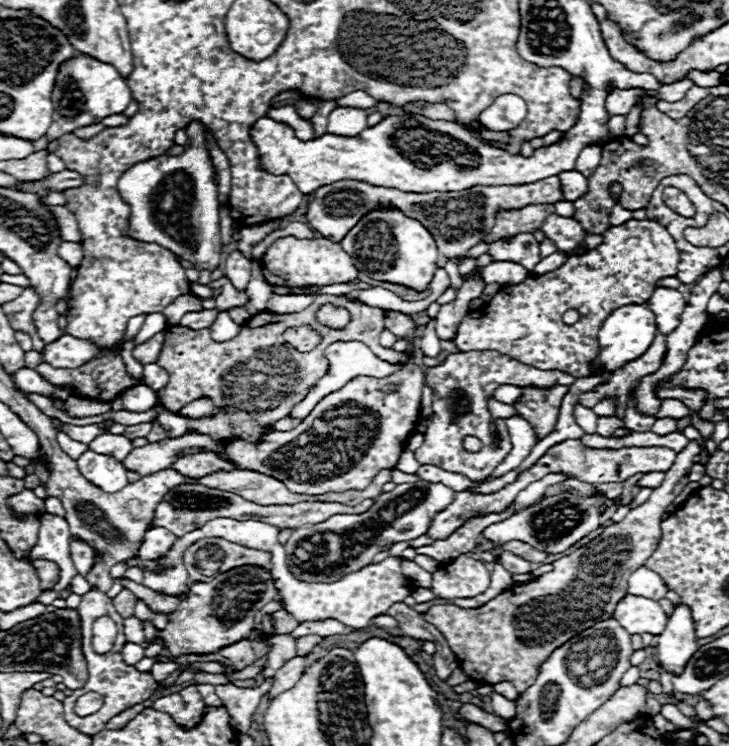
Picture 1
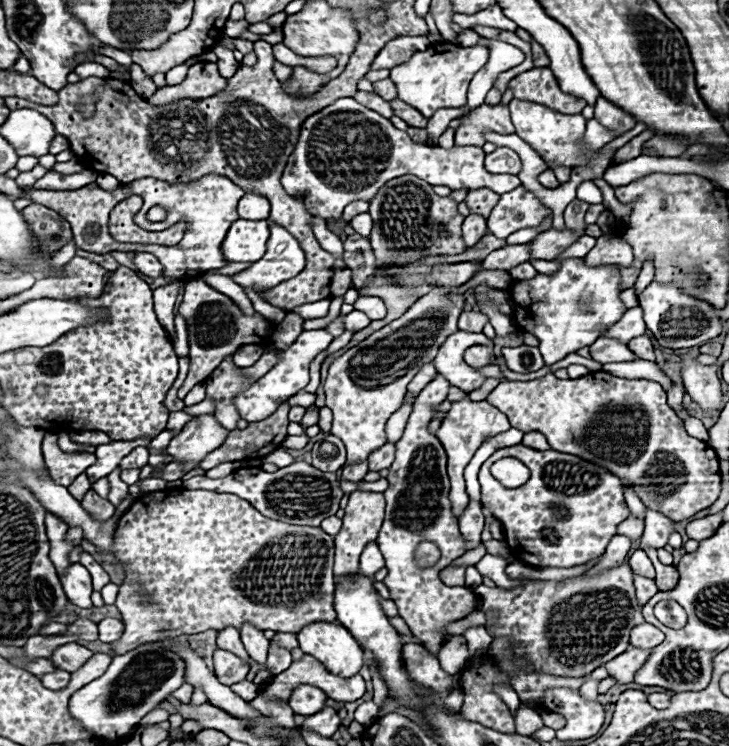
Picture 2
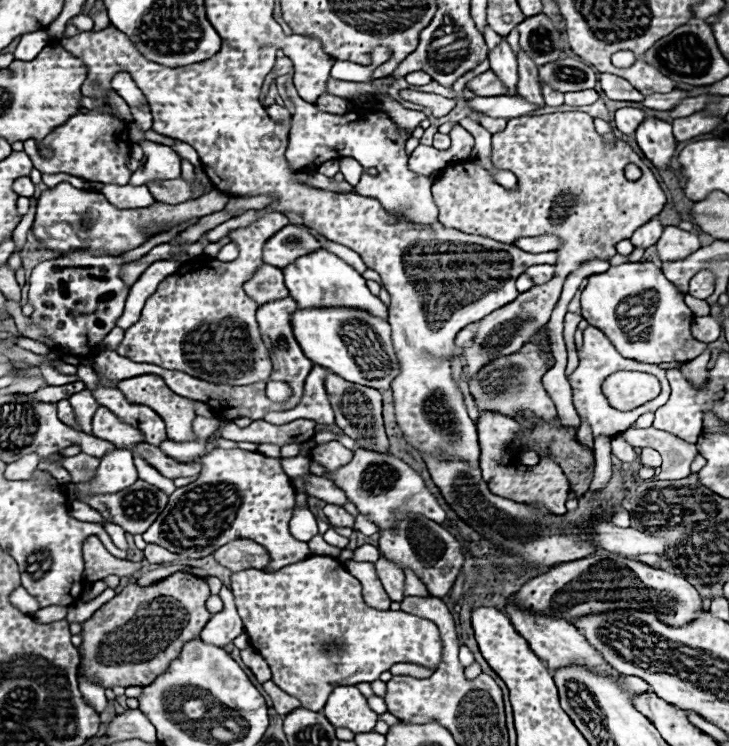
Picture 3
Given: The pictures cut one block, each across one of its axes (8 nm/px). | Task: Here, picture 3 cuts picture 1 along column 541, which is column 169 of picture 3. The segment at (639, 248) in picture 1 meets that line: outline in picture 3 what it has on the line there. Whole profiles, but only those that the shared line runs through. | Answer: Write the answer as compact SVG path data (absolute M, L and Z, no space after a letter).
M278 212L262 214L258 220L228 234L238 246L238 258L220 262L208 256L196 256L184 262L178 272L168 276L154 296L146 300L140 320L126 330L116 352L134 362L158 364L168 370L182 370L190 376L220 382L220 384L252 384L268 380L270 352L260 340L256 324L256 304L244 294L242 284L250 280L262 264L262 246L288 224L288 218Z

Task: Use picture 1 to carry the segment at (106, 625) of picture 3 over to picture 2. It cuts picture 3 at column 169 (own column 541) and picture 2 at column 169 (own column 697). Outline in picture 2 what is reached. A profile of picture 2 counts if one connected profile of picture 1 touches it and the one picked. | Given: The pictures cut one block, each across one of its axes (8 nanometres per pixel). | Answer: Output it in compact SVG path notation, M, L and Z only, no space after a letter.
M212 414L192 418L178 436L174 436L166 448L166 452L178 460L184 468L184 474L194 470L208 452L218 448L226 438L228 430L216 424Z

